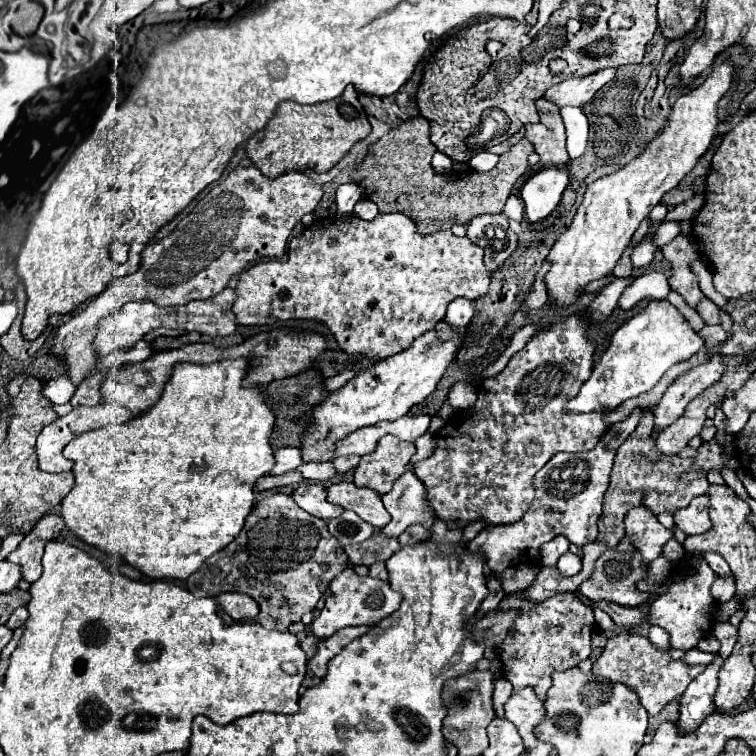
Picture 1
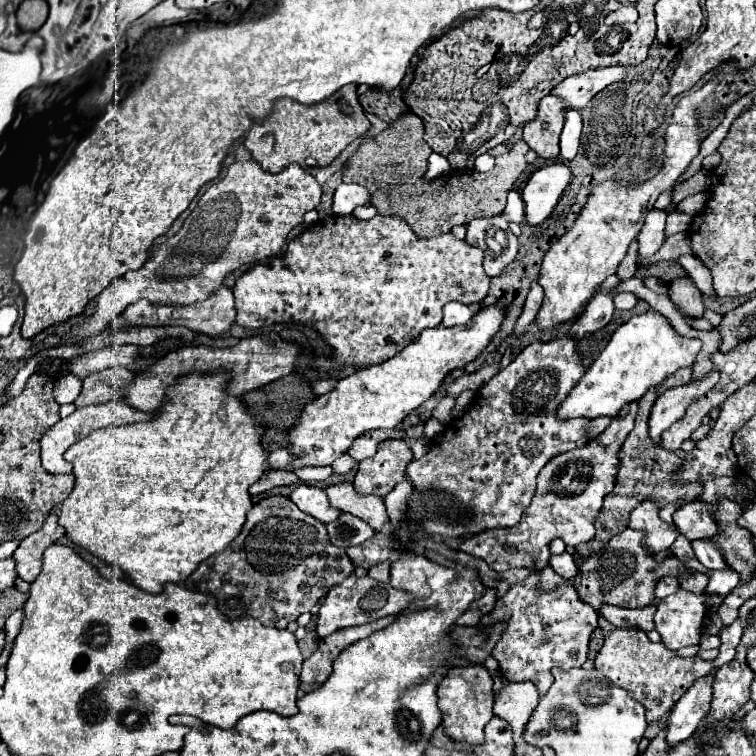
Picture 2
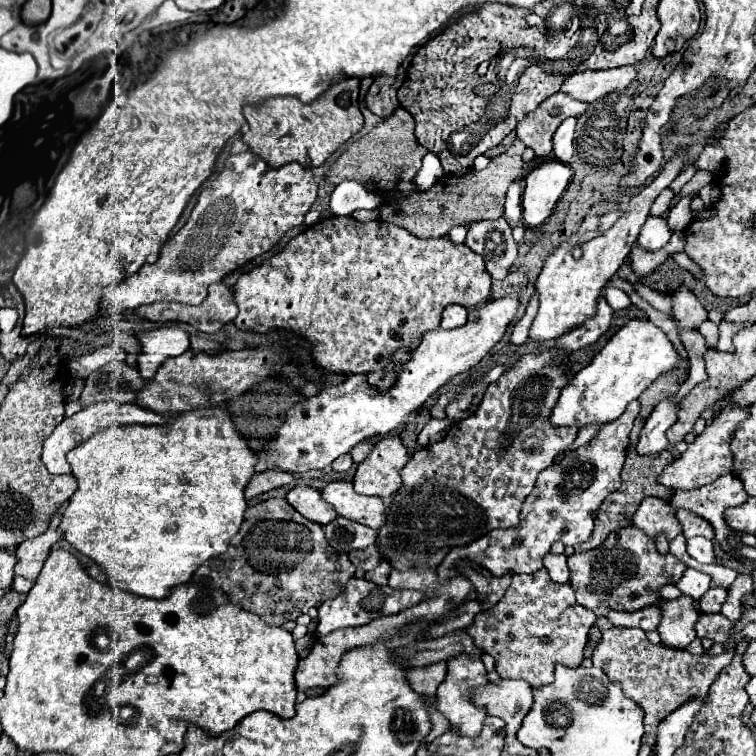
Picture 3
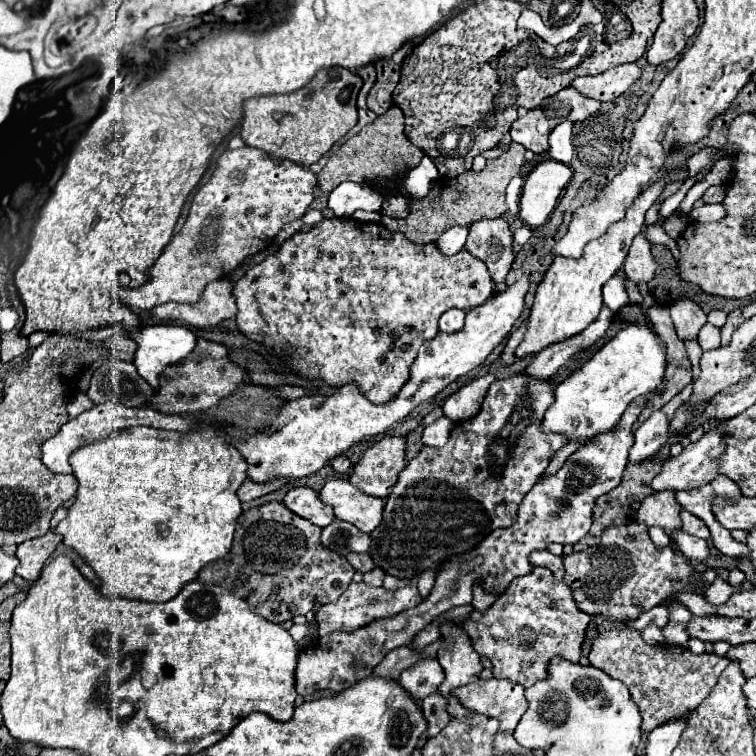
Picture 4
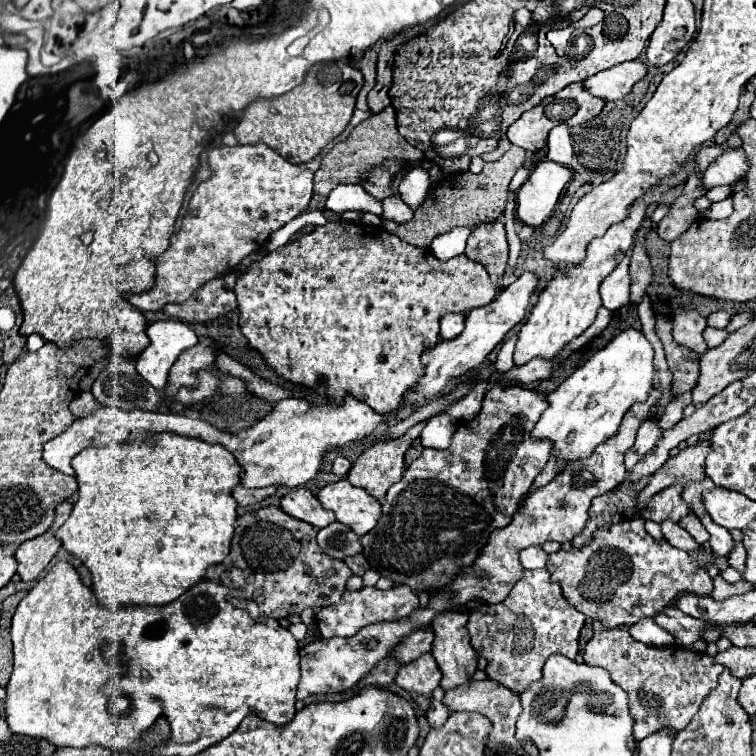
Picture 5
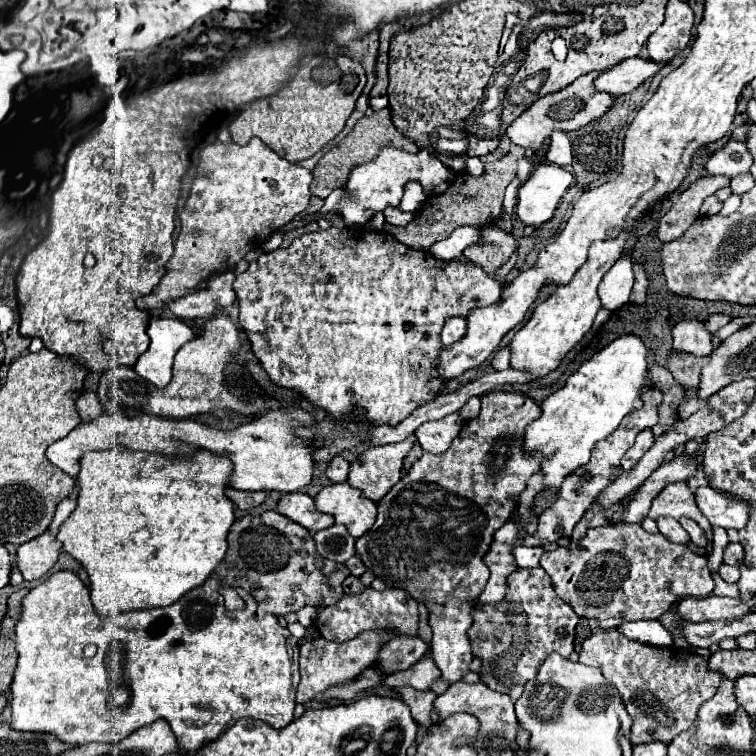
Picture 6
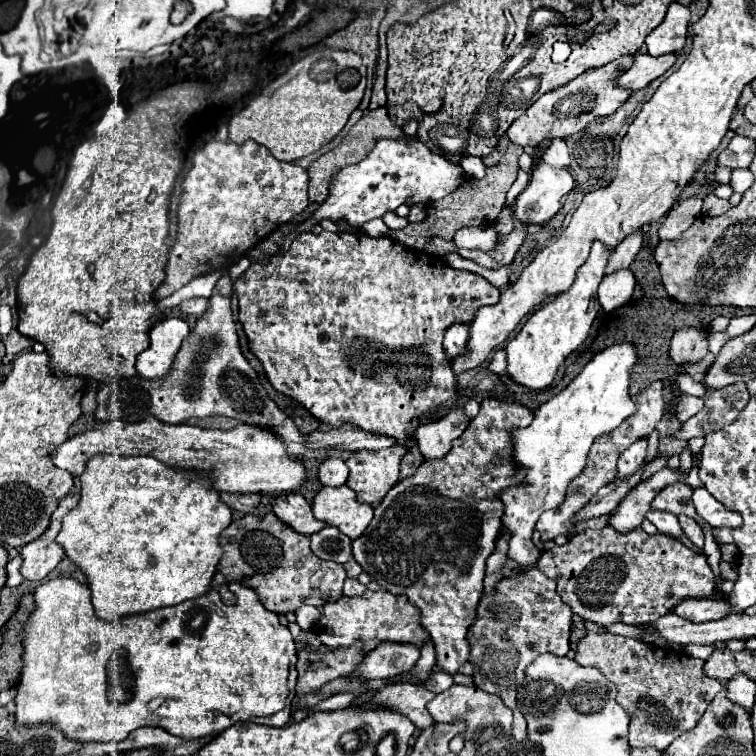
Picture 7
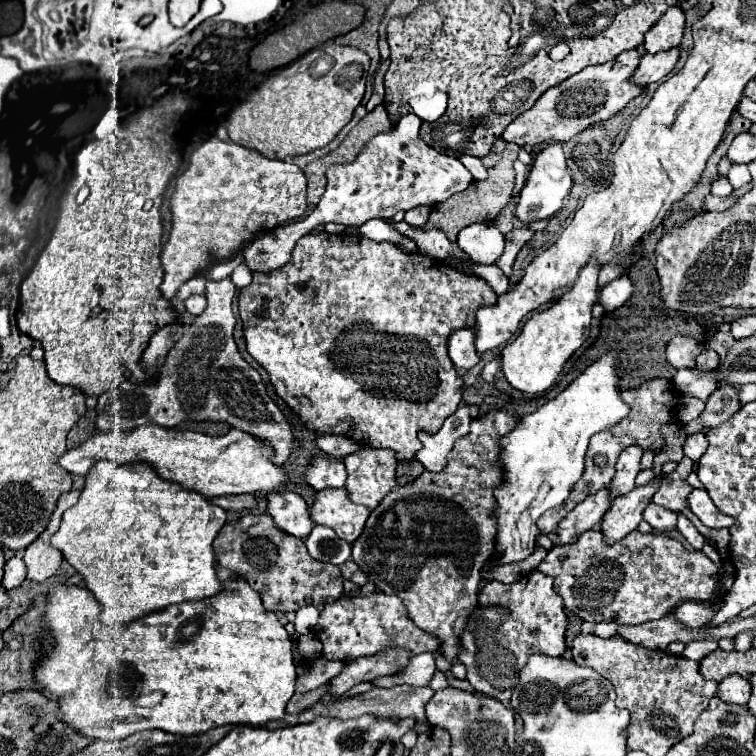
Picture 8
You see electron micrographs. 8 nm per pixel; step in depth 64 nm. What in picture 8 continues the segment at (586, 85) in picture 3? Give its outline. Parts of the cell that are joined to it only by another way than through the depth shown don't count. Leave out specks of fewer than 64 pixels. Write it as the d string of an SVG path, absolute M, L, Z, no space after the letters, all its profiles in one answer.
M672 48L660 54L646 54L632 76L632 84L646 86L650 82L658 82L666 78L674 70L678 56L680 56L680 48Z

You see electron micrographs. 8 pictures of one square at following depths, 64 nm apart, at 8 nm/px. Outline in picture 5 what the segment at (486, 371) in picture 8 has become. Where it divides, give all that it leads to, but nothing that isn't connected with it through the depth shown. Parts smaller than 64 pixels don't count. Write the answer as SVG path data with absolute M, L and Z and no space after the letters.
M512 342L502 344L502 348L500 348L498 356L496 356L496 362L494 362L494 366L496 366L500 372L506 372L506 370L510 370L510 368L514 366L514 362L512 362L512 352L514 352L514 344L512 344Z

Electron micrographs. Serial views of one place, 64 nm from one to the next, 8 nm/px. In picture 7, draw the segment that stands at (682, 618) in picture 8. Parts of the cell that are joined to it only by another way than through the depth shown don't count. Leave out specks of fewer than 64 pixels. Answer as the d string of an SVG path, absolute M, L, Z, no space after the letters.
M702 598L702 600L682 600L680 606L674 608L676 614L690 622L710 622L710 620L720 620L728 616L728 600L712 600L712 598Z

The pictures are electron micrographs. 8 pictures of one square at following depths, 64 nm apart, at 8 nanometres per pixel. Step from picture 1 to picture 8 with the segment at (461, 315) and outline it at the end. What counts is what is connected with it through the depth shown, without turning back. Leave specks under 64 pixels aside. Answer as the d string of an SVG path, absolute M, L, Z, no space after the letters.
M456 330L448 342L448 354L454 366L462 372L472 370L480 362L474 340L476 340L474 330Z

